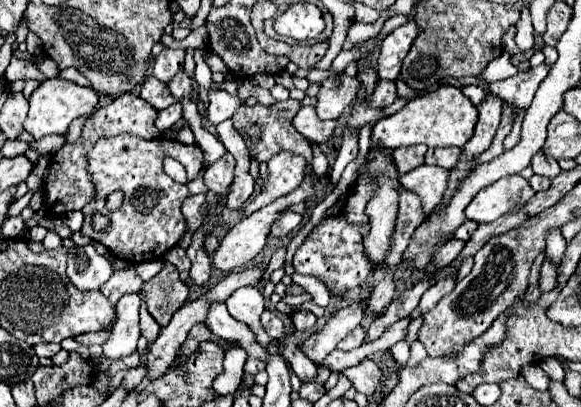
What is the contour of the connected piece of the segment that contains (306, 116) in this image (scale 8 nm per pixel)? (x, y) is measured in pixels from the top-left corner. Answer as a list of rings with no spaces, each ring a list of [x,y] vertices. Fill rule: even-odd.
[[[303,106],[303,108],[297,112],[297,116],[293,118],[293,128],[295,128],[299,134],[303,134],[305,138],[309,138],[311,142],[317,142],[317,144],[329,140],[335,124],[337,124],[335,120],[327,120],[327,122],[319,120],[313,106]]]

